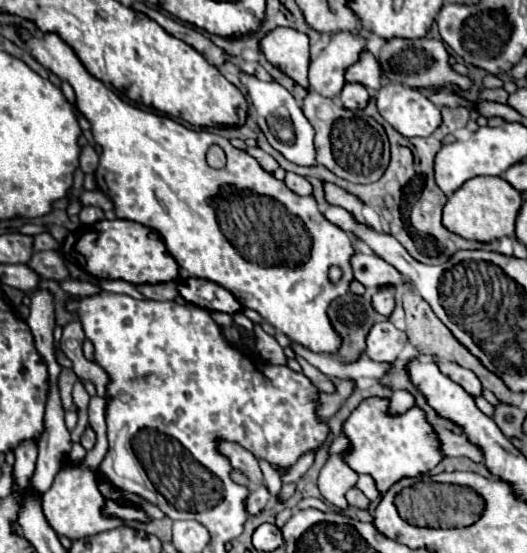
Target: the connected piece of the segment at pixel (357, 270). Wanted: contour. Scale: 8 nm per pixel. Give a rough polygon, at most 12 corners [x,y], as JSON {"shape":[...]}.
{"shape":[[353,253],[351,269],[369,291],[401,285],[399,271],[377,255]]}

